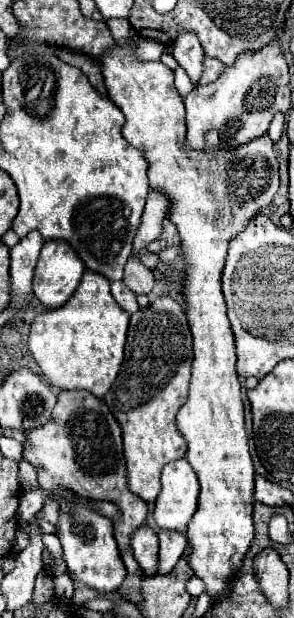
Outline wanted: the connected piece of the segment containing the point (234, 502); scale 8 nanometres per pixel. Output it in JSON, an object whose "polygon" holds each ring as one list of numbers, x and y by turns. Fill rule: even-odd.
{"polygon":[[130,36,128,40,116,40,114,46,106,52,104,58,100,58,100,70,102,70,102,76,104,76,104,86,108,90,108,98,124,112,126,116,126,124,122,126,122,136,138,150,142,150,146,162,150,164,150,170,148,170,148,178,150,178,150,186,152,188,158,188,162,190,164,194,170,196,172,200,172,212,170,212,170,220,178,226,178,232,180,232,180,238,182,238,182,252,184,252,184,260,186,260,186,288,184,288,184,298,188,302,188,322,190,322,190,330,192,330,192,336,194,336,194,366,192,366,192,380,190,380,190,394,188,394,188,402,180,408,176,420,178,420,178,428,180,432,184,434,186,438,186,444,188,444,188,452,186,452,186,460,192,464,198,480,200,480,200,500,198,500,198,510,196,514,192,516,190,524,188,524,188,530,186,530,186,538,188,538,188,544,190,544,190,552,188,552,188,564,194,572,194,576,198,576,204,586,206,586,206,594,212,598,212,600,220,600,226,596,228,592,228,586,230,586,230,580,240,572,242,568,242,560,246,556,246,552,250,550,252,546,252,540,254,540,254,524,252,524,252,504,254,504,254,466,252,466,252,458,250,458,250,450,248,450,248,438,246,438,246,430,244,430,244,412,242,412,242,392,240,392,240,382,238,382,238,374,234,370,236,366,236,350,234,350,234,334,232,334,232,328,230,328,230,320,226,316,226,304,224,304,224,294,222,294,222,286,220,286,220,274,222,274,222,268,224,268,224,260,226,260,226,250,228,250,228,242,232,236,236,236,238,232,242,232,242,228,246,226,246,222,256,216,260,212,260,208,268,206,274,198,274,194,278,192,278,160,276,160,276,154,272,150,272,140,268,134,264,134,262,138,256,138,244,146,238,146,238,148,232,148,232,150,220,150,220,152,192,152,192,150,184,150,180,142,184,142,184,136,186,136,186,122,184,122,184,102,174,86,174,72,170,68,166,68,162,62,142,62,142,60,136,60,134,56,134,50,136,50,136,44,140,42,138,36]]}

